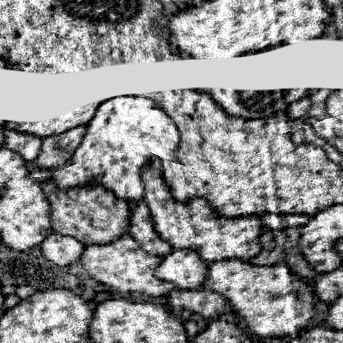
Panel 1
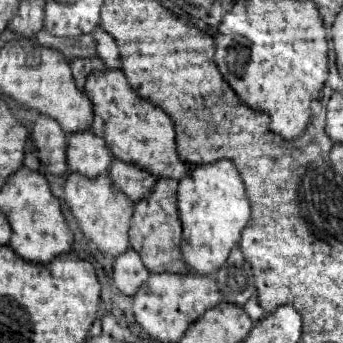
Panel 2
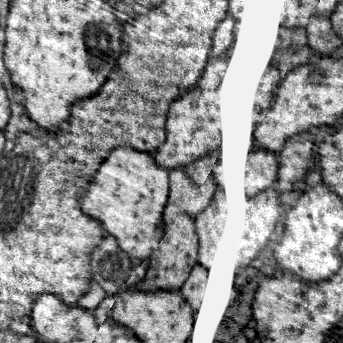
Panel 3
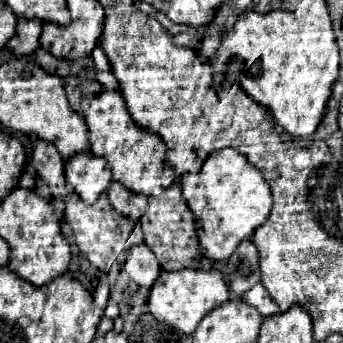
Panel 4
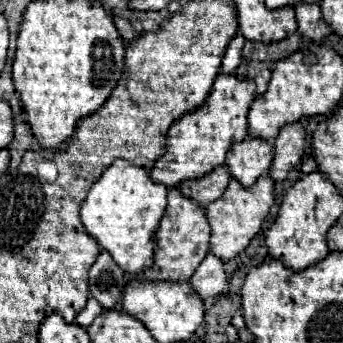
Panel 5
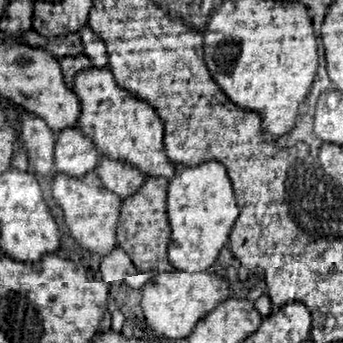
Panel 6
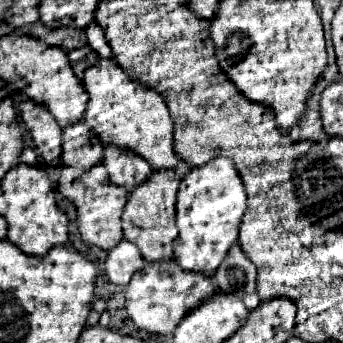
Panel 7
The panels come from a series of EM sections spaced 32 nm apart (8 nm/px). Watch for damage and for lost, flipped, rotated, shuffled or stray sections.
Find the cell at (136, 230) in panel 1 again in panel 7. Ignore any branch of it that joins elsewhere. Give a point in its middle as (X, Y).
(127, 171)

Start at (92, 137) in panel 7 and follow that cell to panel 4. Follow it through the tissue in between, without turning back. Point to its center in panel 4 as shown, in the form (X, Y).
(90, 176)

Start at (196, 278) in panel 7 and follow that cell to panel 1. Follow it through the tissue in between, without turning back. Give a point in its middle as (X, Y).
(21, 215)

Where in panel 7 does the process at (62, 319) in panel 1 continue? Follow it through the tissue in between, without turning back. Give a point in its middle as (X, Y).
(29, 312)

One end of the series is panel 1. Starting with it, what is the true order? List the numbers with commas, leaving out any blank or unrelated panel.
1, 4, 5, 3, 2, 6, 7

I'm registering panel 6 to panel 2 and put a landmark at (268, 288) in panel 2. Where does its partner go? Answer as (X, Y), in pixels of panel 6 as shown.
(278, 286)

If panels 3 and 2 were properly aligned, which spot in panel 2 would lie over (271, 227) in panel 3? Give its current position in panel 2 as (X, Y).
(75, 213)

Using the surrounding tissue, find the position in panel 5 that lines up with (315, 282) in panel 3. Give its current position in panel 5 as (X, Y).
(302, 267)

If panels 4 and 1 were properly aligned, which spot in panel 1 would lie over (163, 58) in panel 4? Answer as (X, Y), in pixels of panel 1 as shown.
(283, 160)

